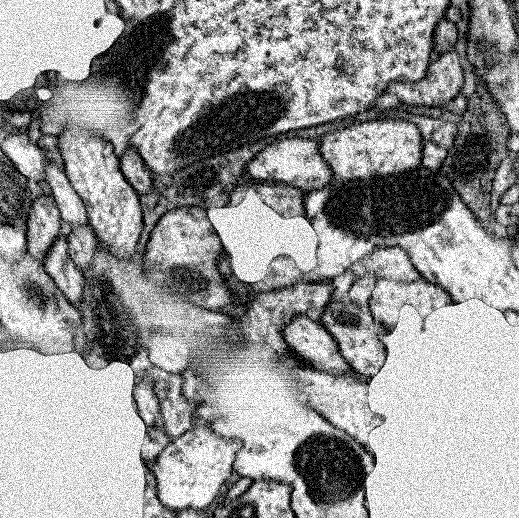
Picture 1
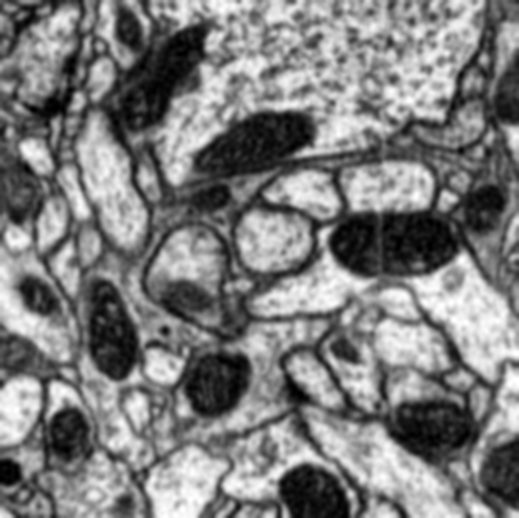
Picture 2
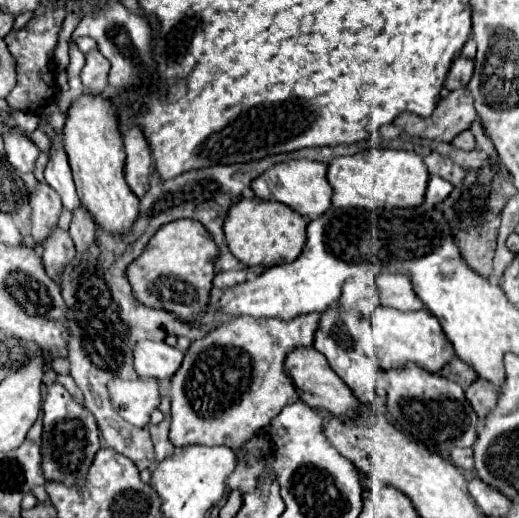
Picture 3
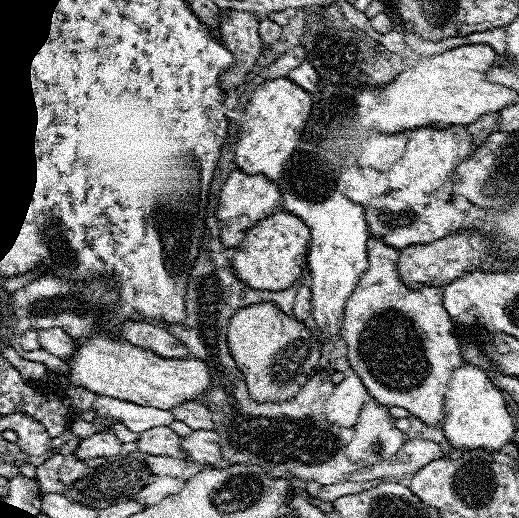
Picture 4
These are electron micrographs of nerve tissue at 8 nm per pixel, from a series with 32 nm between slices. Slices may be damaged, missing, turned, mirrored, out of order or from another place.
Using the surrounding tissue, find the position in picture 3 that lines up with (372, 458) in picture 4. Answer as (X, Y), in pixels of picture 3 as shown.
(112, 403)

